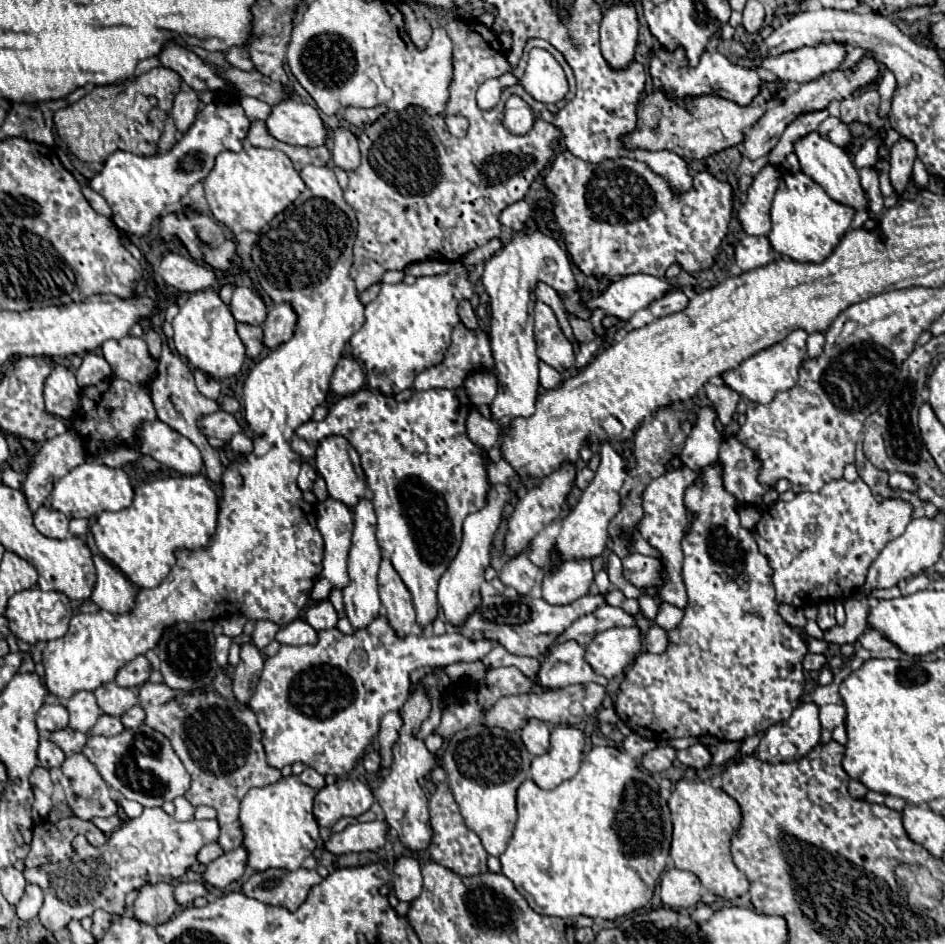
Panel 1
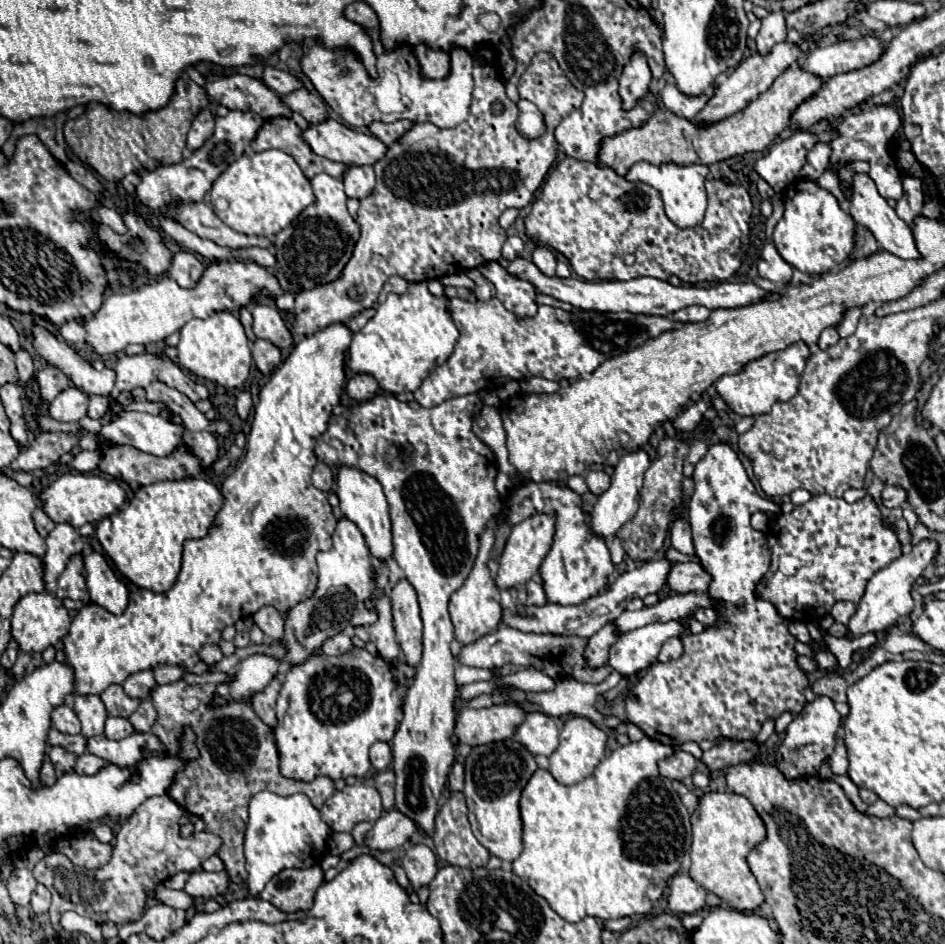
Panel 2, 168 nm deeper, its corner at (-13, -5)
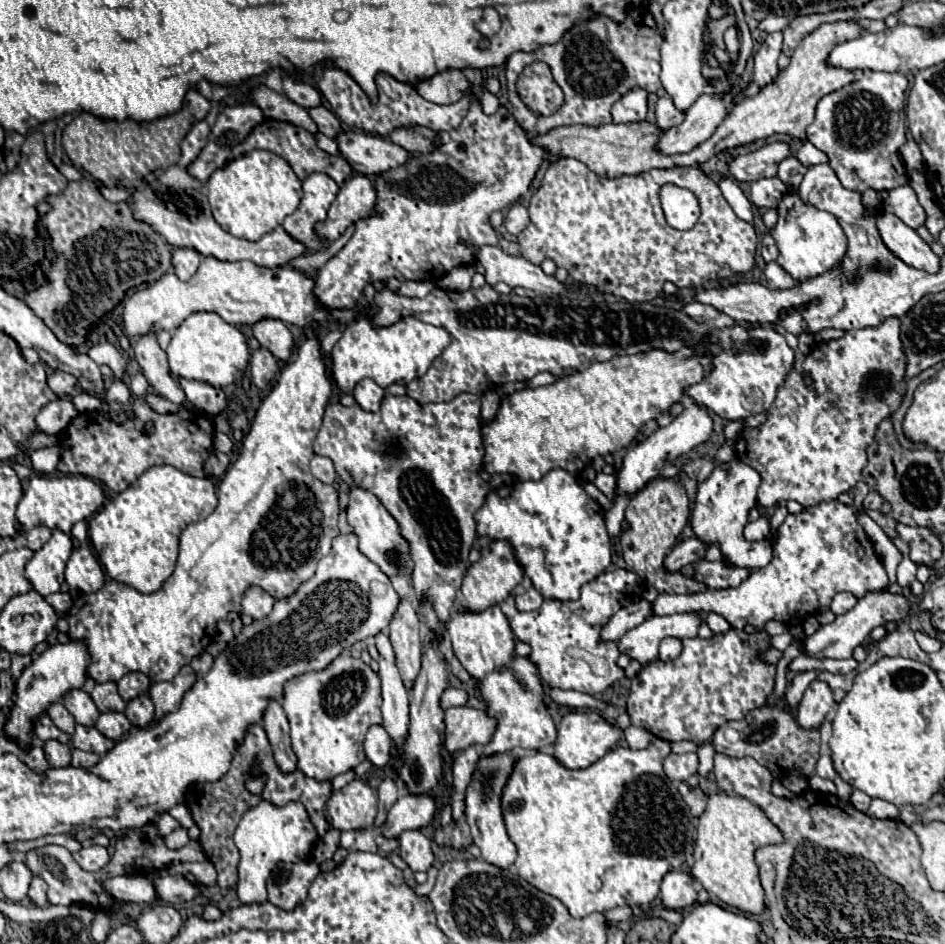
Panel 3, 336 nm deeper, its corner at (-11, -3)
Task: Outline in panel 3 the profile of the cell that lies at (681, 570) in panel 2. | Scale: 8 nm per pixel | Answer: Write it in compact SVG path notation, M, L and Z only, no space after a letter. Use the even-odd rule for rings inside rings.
M700 561L694 567L694 579L704 583L708 589L726 589L738 587L750 575L748 569L730 569L730 565L722 565L722 561Z

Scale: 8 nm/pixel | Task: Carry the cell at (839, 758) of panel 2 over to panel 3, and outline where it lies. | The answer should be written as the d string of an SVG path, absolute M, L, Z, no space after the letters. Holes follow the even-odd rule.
M822 753L818 763L816 763L816 773L824 779L834 779L836 777L836 769L834 769L834 763L832 763L832 757L828 753Z

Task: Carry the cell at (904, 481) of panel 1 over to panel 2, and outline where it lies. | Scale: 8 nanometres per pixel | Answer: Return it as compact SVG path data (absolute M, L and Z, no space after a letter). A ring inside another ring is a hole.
M892 485L884 487L884 491L882 491L882 503L884 503L884 507L888 507L888 509L900 507L904 501L906 501L906 491L904 489L892 487Z

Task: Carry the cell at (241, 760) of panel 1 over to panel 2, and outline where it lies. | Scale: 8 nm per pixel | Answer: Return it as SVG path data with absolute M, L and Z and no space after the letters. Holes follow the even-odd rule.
M208 673L208 675L196 675L194 677L182 677L176 683L158 685L152 689L152 705L158 711L158 719L152 727L152 735L156 735L168 753L176 753L180 749L178 741L182 735L184 725L192 725L198 735L198 749L200 759L186 765L182 773L176 775L174 785L170 789L170 797L184 807L188 813L200 817L206 823L206 831L220 835L222 845L218 849L218 857L224 861L224 871L228 873L228 879L232 883L244 883L248 873L244 869L244 831L248 823L248 801L252 795L268 789L276 795L296 795L304 793L316 809L322 809L324 801L336 791L332 779L328 777L316 777L314 781L294 781L280 775L278 769L278 751L274 733L270 727L262 723L262 719L252 711L246 703L228 703L224 707L210 707L210 699L214 695L214 689L218 683L228 681L226 673ZM186 681L208 681L206 685L190 685ZM196 697L198 707L194 711L184 709L184 699Z

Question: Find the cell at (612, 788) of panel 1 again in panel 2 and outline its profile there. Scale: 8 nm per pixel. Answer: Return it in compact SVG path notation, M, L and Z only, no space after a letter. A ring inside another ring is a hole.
M644 737L638 743L628 743L624 747L618 747L616 751L612 751L608 757L604 757L600 761L600 765L596 767L596 771L588 779L582 779L580 783L574 783L574 785L562 785L562 783L558 783L550 775L550 771L536 769L536 773L532 775L532 779L528 779L528 783L526 783L522 795L520 795L522 845L524 845L524 849L522 849L520 857L512 863L512 871L516 875L520 875L520 879L524 879L540 897L544 897L550 903L550 907L560 917L564 917L566 921L572 921L572 923L578 923L578 921L582 921L588 915L606 921L606 919L618 919L618 917L636 915L636 913L650 913L654 902L663 896L668 879L680 869L680 853L686 853L686 839L692 835L688 809L682 805L682 801L678 797L678 811L674 811L674 789L672 789L672 781L666 779L666 777L662 777L658 773L658 759L664 759L664 757L668 757L672 753L674 753L674 749L670 745L664 745L660 741L654 741L654 739Z

